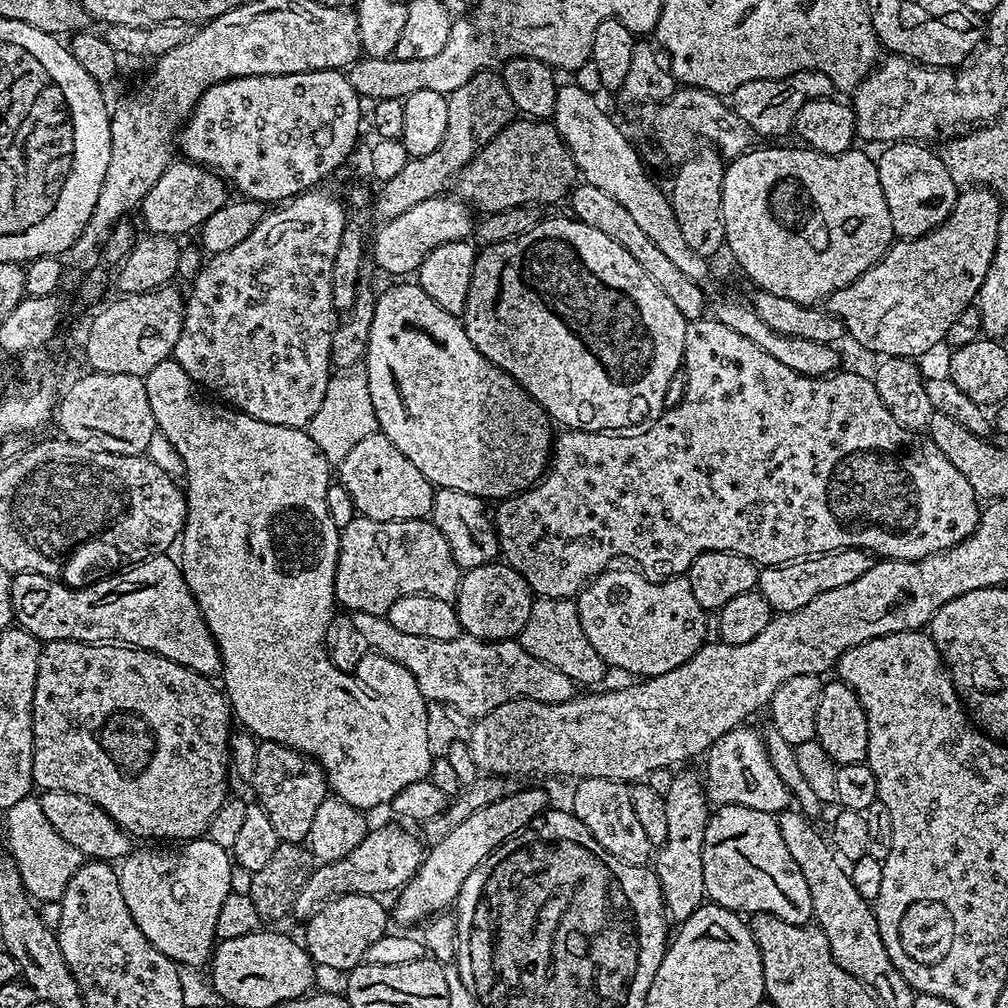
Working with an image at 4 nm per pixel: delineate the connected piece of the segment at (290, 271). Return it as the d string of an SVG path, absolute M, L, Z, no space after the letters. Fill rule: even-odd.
M317 186L292 197L290 202L277 207L280 208L277 212L269 211L265 214L258 222L258 226L254 226L254 230L246 234L246 238L242 238L238 246L234 246L234 250L217 252L211 258L205 259L204 267L190 284L192 294L190 292L186 298L184 325L174 353L174 359L182 366L182 370L186 370L186 374L190 374L190 378L201 389L209 393L217 392L217 394L212 394L219 397L221 401L227 402L231 407L250 414L262 422L270 422L287 428L307 429L308 424L318 414L319 407L326 398L328 381L334 375L332 331L338 323L338 311L335 308L333 295L334 258L337 257L346 215L344 215L344 208L340 205L339 198L332 192L323 192L322 189L323 187Z

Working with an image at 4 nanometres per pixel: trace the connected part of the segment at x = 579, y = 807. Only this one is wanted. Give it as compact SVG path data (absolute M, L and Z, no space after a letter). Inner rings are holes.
M586 776L575 781L576 789L572 792L570 811L602 842L602 846L614 858L627 864L647 865L654 856L654 846L646 838L646 829L638 822L632 801L632 788L625 781L610 778ZM649 859L649 860L648 860Z

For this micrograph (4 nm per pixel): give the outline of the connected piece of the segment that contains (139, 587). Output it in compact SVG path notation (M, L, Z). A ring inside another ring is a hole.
M161 554L151 558L145 558L139 561L135 566L132 566L136 568L130 569L129 572L120 570L115 574L105 575L103 578L97 579L95 584L91 584L87 588L70 588L67 584L51 576L32 576L29 572L19 573L13 581L13 607L15 619L18 621L19 627L27 630L31 636L36 637L36 639L41 642L47 642L50 640L81 640L83 644L119 642L124 646L145 648L148 652L157 652L158 655L170 658L174 662L178 662L190 670L201 672L203 676L209 678L215 677L215 672L217 675L222 668L221 648L216 644L216 639L205 620L204 611L200 608L199 601L196 600L195 594L192 592L187 581L184 580L184 574L179 563L177 563L175 559L171 560L170 557L171 555Z

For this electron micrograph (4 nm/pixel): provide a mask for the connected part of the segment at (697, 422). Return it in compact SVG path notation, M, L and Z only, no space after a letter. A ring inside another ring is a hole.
M701 318L688 321L688 325L686 326L686 342L684 343L683 367L686 369L686 372L688 368L688 385L684 388L684 397L676 405L673 403L659 418L653 420L643 430L637 431L635 434L617 434L612 430L606 432L561 431L561 436L559 433L555 437L554 453L550 458L550 467L545 471L542 479L526 491L517 492L515 496L509 496L495 505L494 519L496 521L496 532L500 536L500 551L503 559L512 565L513 570L521 572L524 575L529 588L532 589L537 597L547 598L549 600L562 600L575 597L585 585L595 580L601 572L609 567L608 559L611 556L625 556L628 560L637 560L641 564L637 565L645 573L651 574L656 578L683 577L687 573L688 567L694 562L694 558L705 554L735 554L744 556L747 560L753 560L757 566L788 564L792 560L806 560L810 556L823 556L825 552L837 552L843 548L863 548L864 551L871 552L873 557L876 558L921 560L930 554L941 552L962 542L978 526L982 504L974 494L970 482L966 482L966 478L962 478L962 470L954 467L950 462L950 458L946 458L946 454L942 454L942 450L938 450L938 446L934 446L934 442L929 440L927 435L920 432L911 432L908 428L903 428L898 422L894 422L894 414L890 414L890 410L886 410L886 406L878 394L875 383L869 377L867 380L866 377L859 376L856 372L844 372L845 370L837 370L831 376L803 376L794 370L790 370L790 366L782 366L782 362L778 362L778 358L770 358L770 354L766 354L766 350L762 350L762 346L754 346L754 342L750 342L750 338L742 338L742 334L734 334L734 330L730 330L730 326L722 326L722 322L718 322L714 318Z

